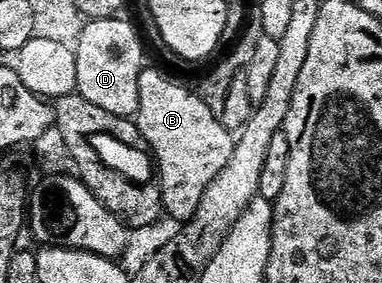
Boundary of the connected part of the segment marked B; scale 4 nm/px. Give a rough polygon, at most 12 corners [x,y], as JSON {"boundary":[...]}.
{"boundary":[[143,68],[136,122],[164,210],[194,218],[233,137],[193,88]]}

